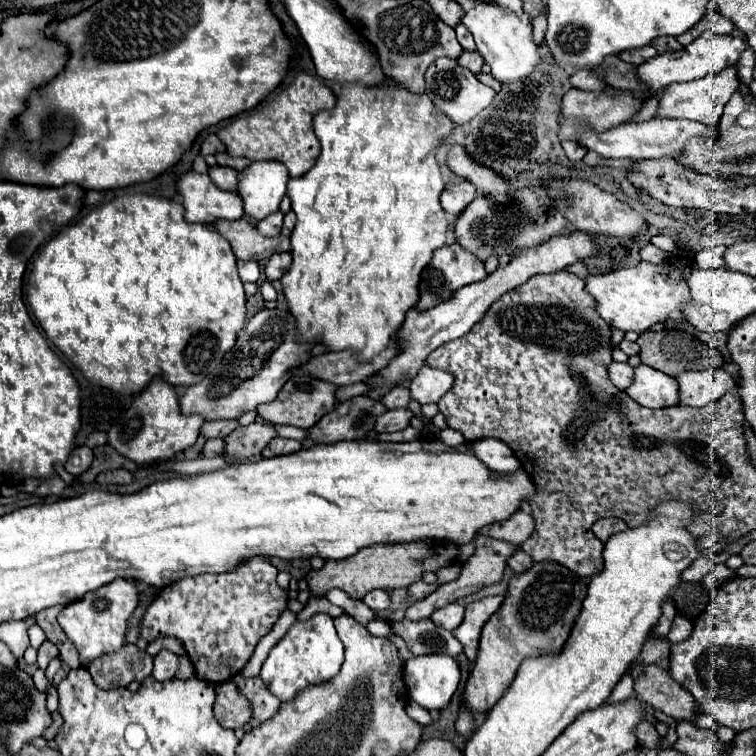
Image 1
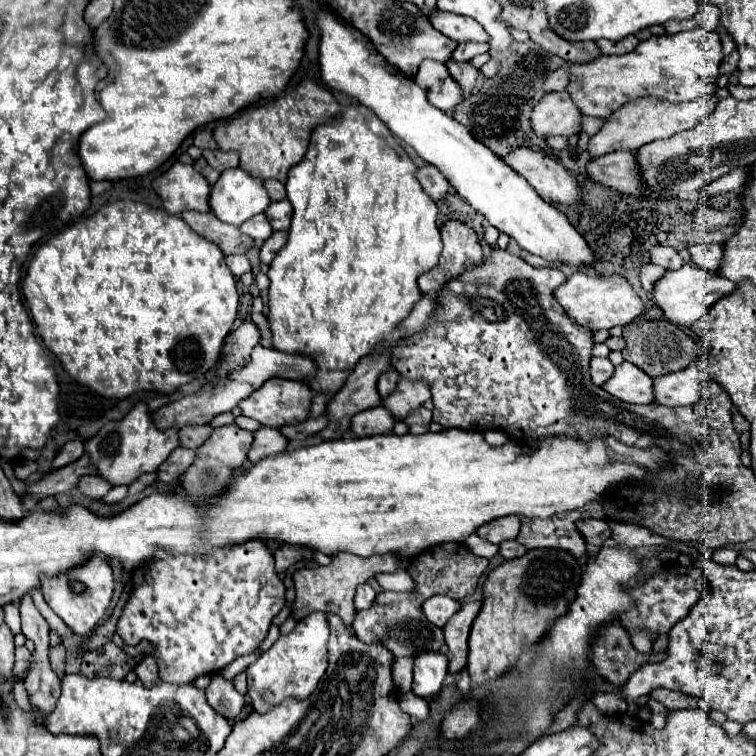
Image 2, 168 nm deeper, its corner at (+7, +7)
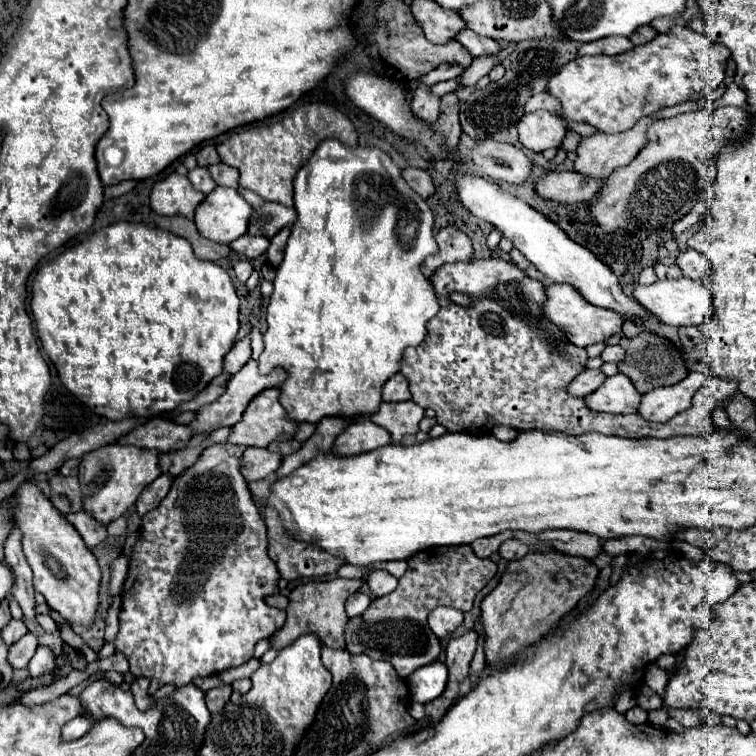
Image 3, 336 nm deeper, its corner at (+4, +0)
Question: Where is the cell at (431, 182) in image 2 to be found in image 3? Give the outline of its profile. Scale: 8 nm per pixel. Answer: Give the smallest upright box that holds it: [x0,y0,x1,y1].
[401,168,435,198]

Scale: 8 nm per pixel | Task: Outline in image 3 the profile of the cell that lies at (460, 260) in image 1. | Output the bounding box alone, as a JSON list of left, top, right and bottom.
[421,226,473,278]

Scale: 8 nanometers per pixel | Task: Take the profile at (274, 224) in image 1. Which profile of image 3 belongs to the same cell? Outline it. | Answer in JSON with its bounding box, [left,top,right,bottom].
[229,234,269,260]

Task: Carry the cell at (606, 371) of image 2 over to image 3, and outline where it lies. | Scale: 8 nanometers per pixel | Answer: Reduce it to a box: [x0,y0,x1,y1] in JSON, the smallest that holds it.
[569,370,605,396]

